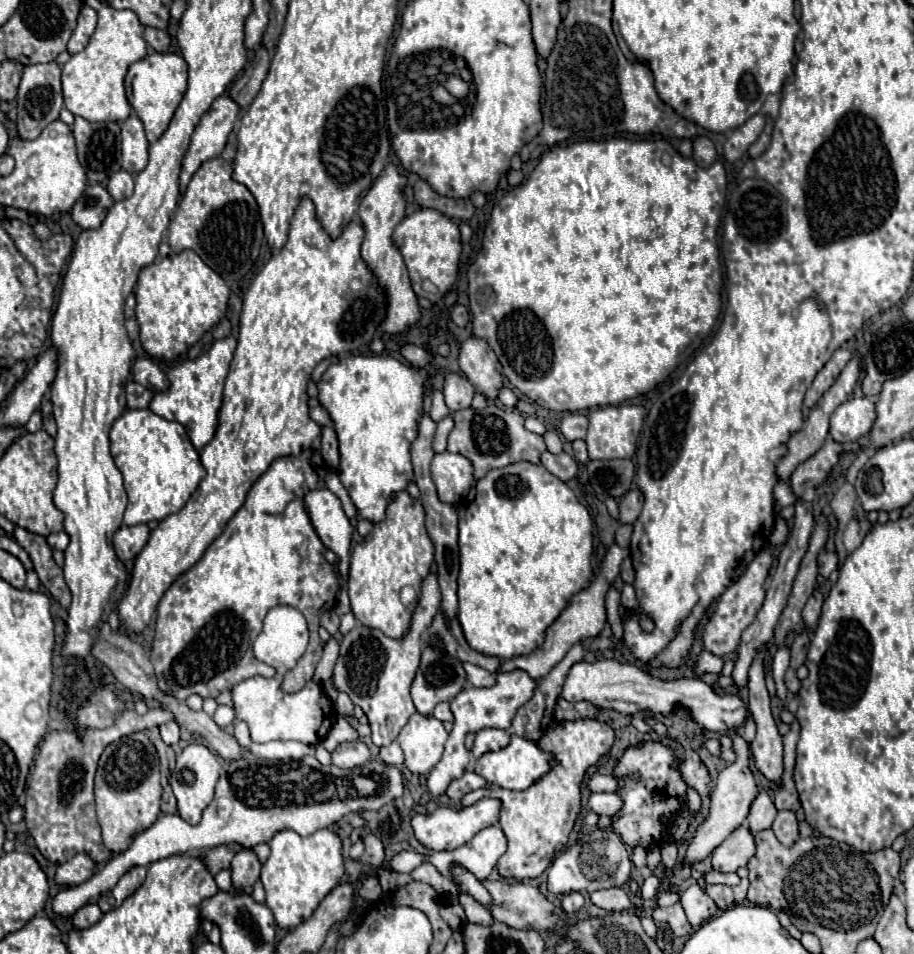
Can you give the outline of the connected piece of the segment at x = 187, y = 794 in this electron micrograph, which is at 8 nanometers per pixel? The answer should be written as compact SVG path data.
M189 744L177 756L177 766L171 774L171 786L177 798L179 816L183 820L189 820L189 824L197 824L197 820L201 820L201 812L205 810L205 804L213 800L213 788L219 780L219 772L221 772L221 762L217 754L203 744Z

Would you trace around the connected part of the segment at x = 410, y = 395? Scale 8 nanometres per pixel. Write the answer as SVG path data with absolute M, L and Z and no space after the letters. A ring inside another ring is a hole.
M349 354L339 356L327 372L323 380L317 384L319 388L319 402L327 408L335 422L335 432L339 438L339 452L341 452L341 482L347 488L351 500L359 510L359 518L381 522L385 518L385 508L391 502L395 492L407 490L407 484L415 480L413 466L411 466L411 444L417 438L419 418L423 412L423 396L427 386L429 374L427 368L411 368L393 356L383 354Z

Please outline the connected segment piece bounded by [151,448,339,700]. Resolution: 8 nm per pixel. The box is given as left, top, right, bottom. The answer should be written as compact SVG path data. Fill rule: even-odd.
M315 448L305 450L299 456L281 456L275 458L269 470L251 486L245 504L241 510L227 522L223 534L205 550L201 560L183 572L171 588L163 594L157 612L157 628L151 650L151 660L161 684L161 690L173 692L177 700L185 700L191 694L199 694L203 698L215 698L223 686L237 684L253 674L273 676L275 670L263 662L257 662L253 652L249 650L255 636L261 632L261 624L265 614L277 604L289 604L299 608L305 614L305 620L311 630L311 640L307 652L299 658L297 666L285 672L283 688L285 692L297 692L313 678L315 664L323 654L319 630L319 618L323 612L331 610L337 602L339 578L335 568L325 560L325 544L315 534L315 528L305 510L303 496L307 490L323 488L325 482L325 462L321 460ZM233 670L231 682L227 684L225 676Z

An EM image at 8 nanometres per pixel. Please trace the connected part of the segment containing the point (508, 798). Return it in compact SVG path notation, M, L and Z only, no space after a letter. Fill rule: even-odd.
M595 718L557 722L537 742L543 752L551 752L555 756L555 766L551 766L551 770L543 778L533 782L523 792L509 792L503 788L481 788L463 796L461 806L471 806L481 798L497 798L501 802L499 822L509 842L507 852L497 862L497 870L503 878L537 878L551 864L555 854L565 848L577 812L581 808L581 780L587 768L609 752L613 740L615 732L611 730L611 726Z

